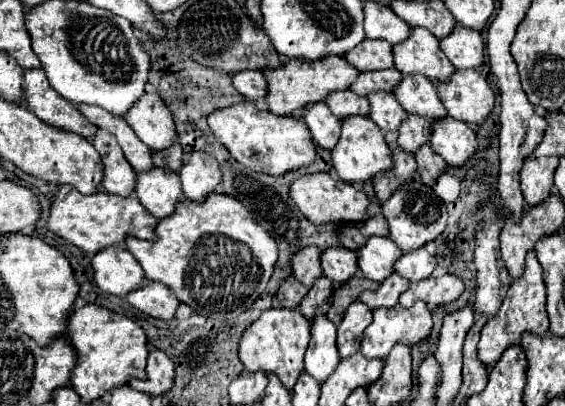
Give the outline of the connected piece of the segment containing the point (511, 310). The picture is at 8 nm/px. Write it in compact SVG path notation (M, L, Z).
M534 249L526 255L526 265L524 265L524 273L522 277L514 279L514 283L510 285L502 305L500 305L500 313L496 313L496 317L490 317L480 333L480 343L478 343L478 357L484 365L492 367L502 351L520 341L520 335L524 331L536 333L536 335L546 335L548 333L548 317L546 317L546 285L542 279L542 269L540 263L536 261L536 253Z

